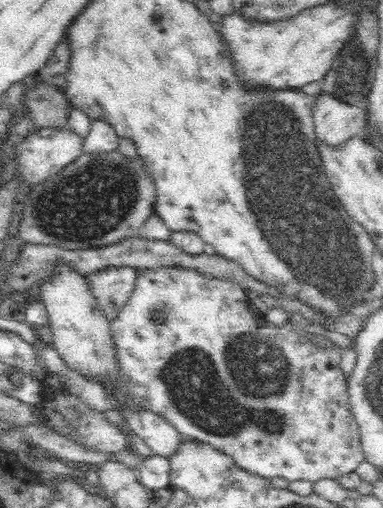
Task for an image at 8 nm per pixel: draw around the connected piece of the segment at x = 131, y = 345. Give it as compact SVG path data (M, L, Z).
M181 265L134 267L134 274L136 274L136 280L132 296L111 323L111 334L122 368L120 383L123 392L129 392L132 397L130 404L140 404L142 409L161 413L171 425L174 425L181 436L194 437L198 441L211 443L216 449L232 456L240 467L269 480L274 477L283 477L290 483L306 480L315 484L322 478L337 479L346 473L352 473L358 464L365 460L361 448L359 425L350 411L347 382L340 369L340 349L337 346L328 348L328 346L318 345L318 341L310 337L310 331L306 331L306 327L302 327L298 321L289 317L284 323L272 323L266 320L260 327L258 327L258 319L254 319L256 325L252 325L250 317L254 317L256 313L248 304L247 291L238 283Z

